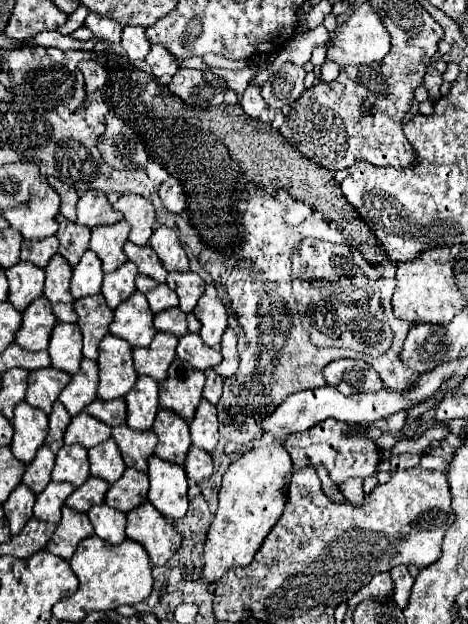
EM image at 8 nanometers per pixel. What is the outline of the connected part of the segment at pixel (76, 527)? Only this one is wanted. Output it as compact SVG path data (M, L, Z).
M65 506L63 518L61 518L53 538L49 540L47 550L51 554L57 554L57 556L69 560L73 556L77 544L89 536L93 536L93 526L91 526L87 514Z

